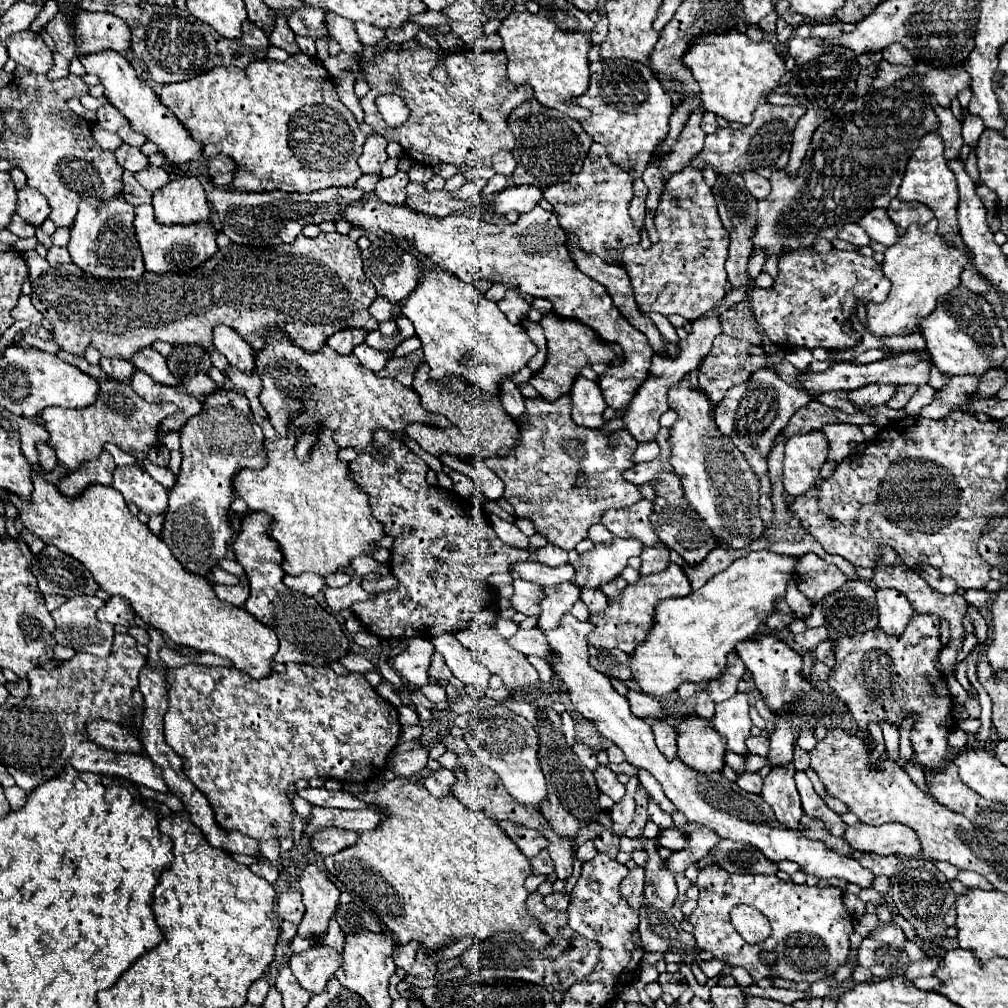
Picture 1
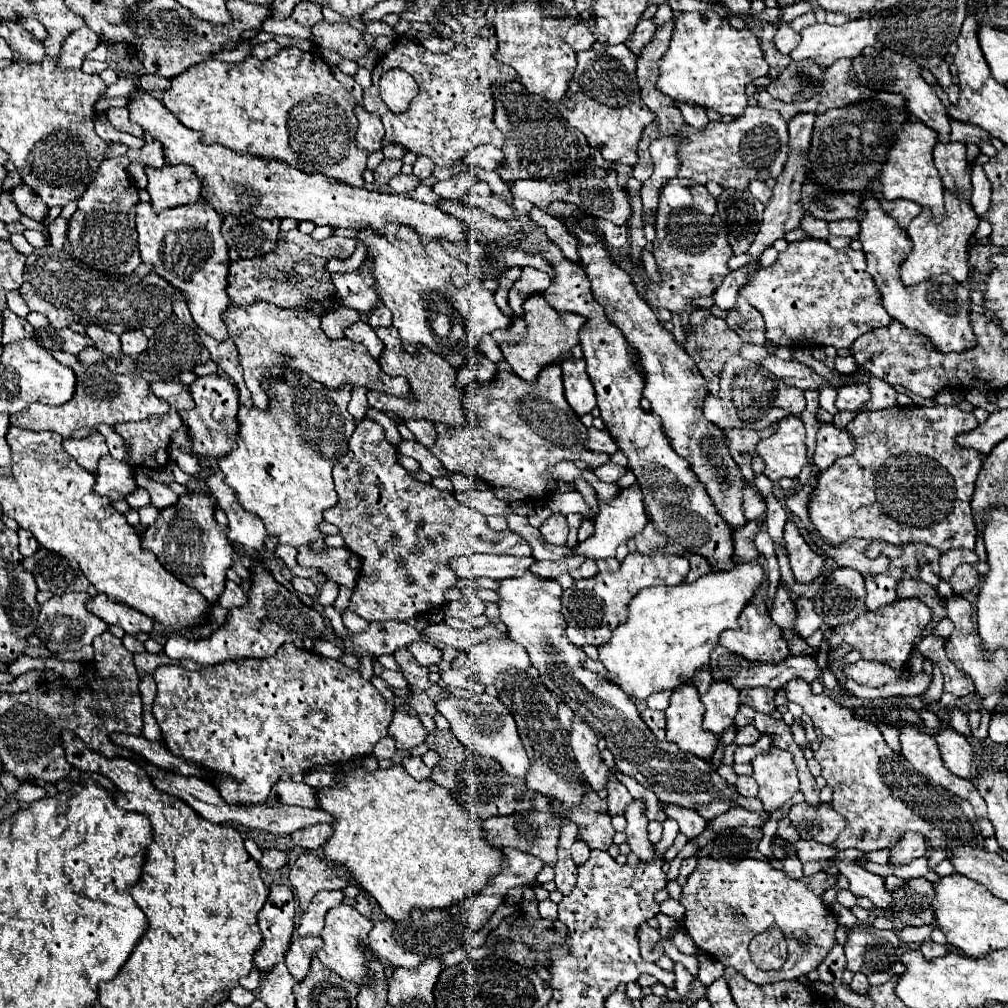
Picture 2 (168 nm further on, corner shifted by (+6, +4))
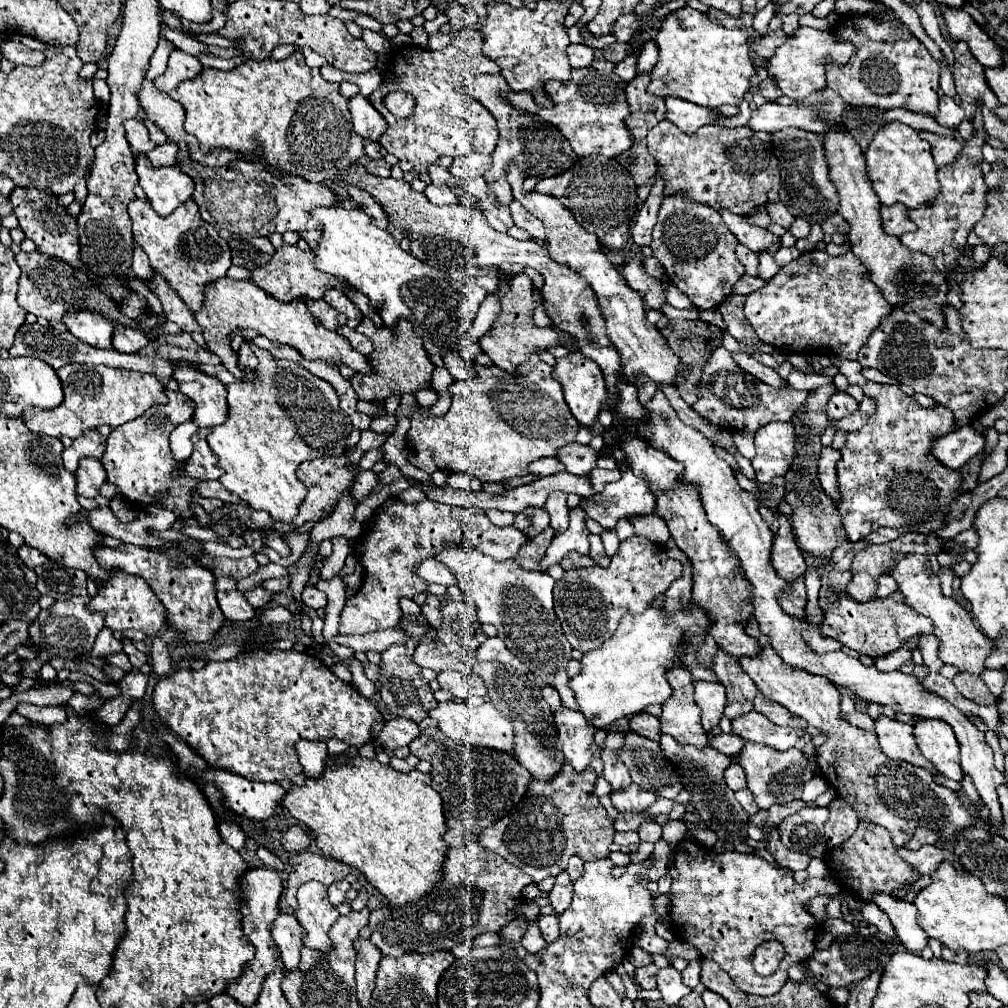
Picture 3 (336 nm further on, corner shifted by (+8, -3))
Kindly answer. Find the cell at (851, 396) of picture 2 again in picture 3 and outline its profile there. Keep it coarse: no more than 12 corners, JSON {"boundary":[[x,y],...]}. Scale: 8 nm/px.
{"boundary":[[836,392],[828,400],[828,418],[840,420],[856,412],[858,402]]}

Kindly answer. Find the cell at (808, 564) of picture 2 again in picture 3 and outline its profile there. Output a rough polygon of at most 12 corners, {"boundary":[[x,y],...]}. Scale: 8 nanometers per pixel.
{"boundary":[[788,518],[770,550],[770,564],[784,580],[805,574],[807,565],[796,546]]}

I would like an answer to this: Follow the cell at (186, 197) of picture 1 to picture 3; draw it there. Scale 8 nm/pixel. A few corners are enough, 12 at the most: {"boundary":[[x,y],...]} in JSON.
{"boundary":[[136,154],[136,174],[160,216],[194,192],[178,166],[154,168]]}

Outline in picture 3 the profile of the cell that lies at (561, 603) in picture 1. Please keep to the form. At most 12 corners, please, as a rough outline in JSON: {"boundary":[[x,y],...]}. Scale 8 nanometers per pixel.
{"boundary":[[570,510],[570,526],[556,534],[542,570],[570,550],[588,554],[586,510]]}

